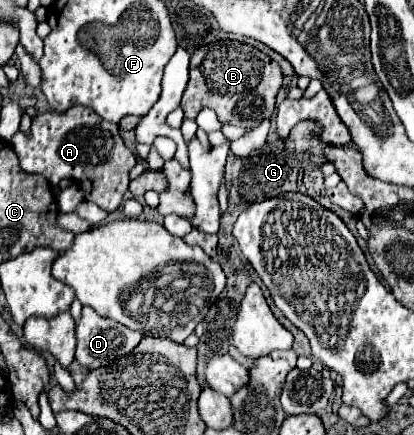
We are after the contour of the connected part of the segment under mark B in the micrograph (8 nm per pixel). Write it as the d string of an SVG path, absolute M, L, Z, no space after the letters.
M217 40L201 46L191 56L189 84L181 98L185 118L197 118L203 108L217 112L221 124L255 128L275 112L275 96L281 88L281 70L275 60L257 48L237 40Z

